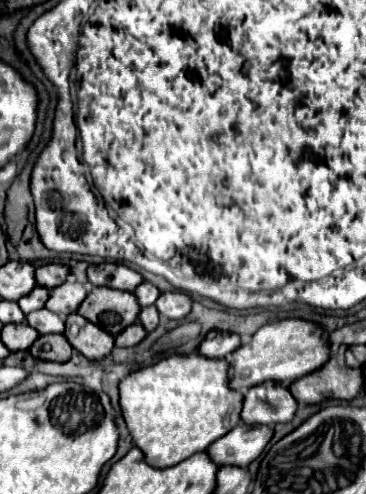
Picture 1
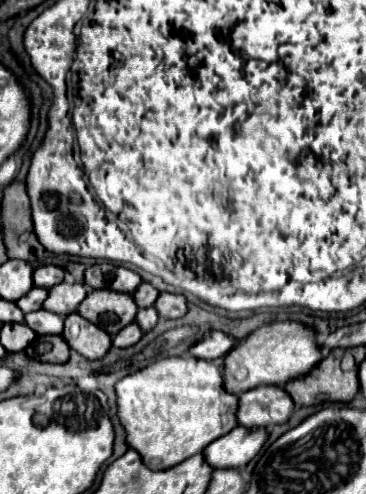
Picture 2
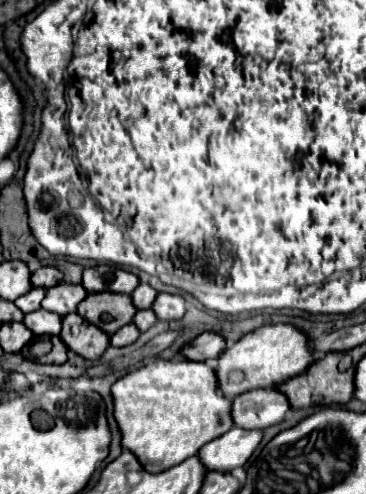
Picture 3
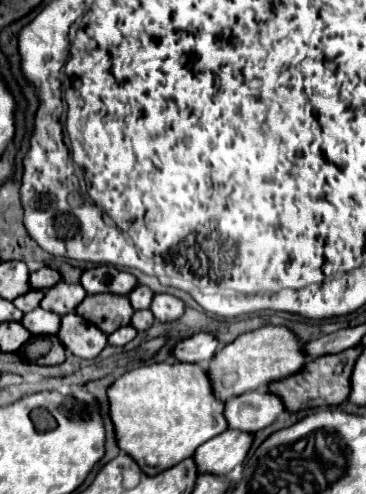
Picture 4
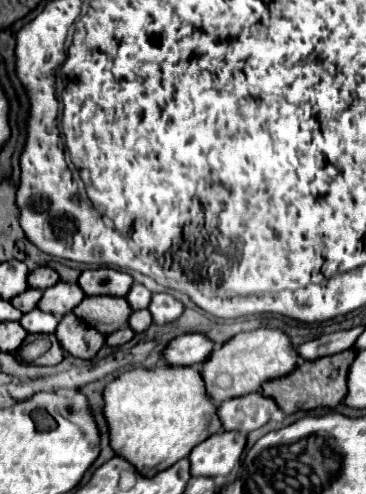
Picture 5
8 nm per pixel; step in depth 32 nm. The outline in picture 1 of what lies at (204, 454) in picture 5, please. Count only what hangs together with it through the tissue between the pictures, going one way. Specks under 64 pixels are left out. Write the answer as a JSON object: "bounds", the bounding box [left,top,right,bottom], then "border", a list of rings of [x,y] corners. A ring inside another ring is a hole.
{"bounds":[206,424,272,468],"border":[[[238,424],[226,436],[222,436],[216,442],[212,442],[206,448],[206,452],[220,466],[236,464],[240,468],[246,468],[254,458],[260,456],[260,452],[270,442],[270,438],[272,438],[270,428]]]}

